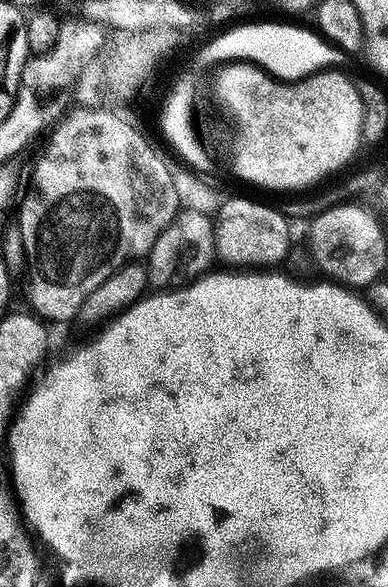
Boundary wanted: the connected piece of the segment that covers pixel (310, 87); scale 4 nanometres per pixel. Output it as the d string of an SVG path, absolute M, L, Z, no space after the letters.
M256 67L244 69L240 72L225 72L220 75L220 84L222 84L222 97L224 99L224 107L228 107L228 111L234 112L234 117L230 124L230 134L236 138L236 176L237 180L245 179L248 183L253 183L256 187L265 187L268 191L276 191L275 193L296 193L301 189L312 189L321 182L319 181L323 175L335 176L336 170L340 167L340 151L356 151L362 147L361 133L363 121L363 103L358 95L358 89L355 82L350 78L347 79L340 69L327 69L317 72L314 75L299 79L296 82L283 82L277 78L273 78L266 71L260 71Z

